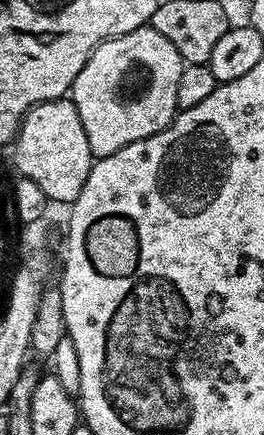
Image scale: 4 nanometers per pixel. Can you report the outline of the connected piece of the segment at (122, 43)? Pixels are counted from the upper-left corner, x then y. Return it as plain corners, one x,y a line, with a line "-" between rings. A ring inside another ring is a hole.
151,25
139,27
125,35
108,39
92,50
92,56
86,61
82,73
78,73
78,77
74,77
70,88
70,98
78,109
78,117
82,117
82,129
86,129
86,141
90,141
90,149
96,159
106,157
110,153
118,153
118,149
122,149
134,141
142,141
170,126
178,114
176,106
178,81
182,77
185,66
178,49
174,49
174,45
170,45
170,41
166,41
166,37
162,37
162,33
158,33
-
132,73
136,73
136,77
140,77
140,87
142,87
142,89
138,89
138,91
142,91
142,95
138,97
140,103
130,103
130,95
124,93
124,85
132,85
132,81
130,81

